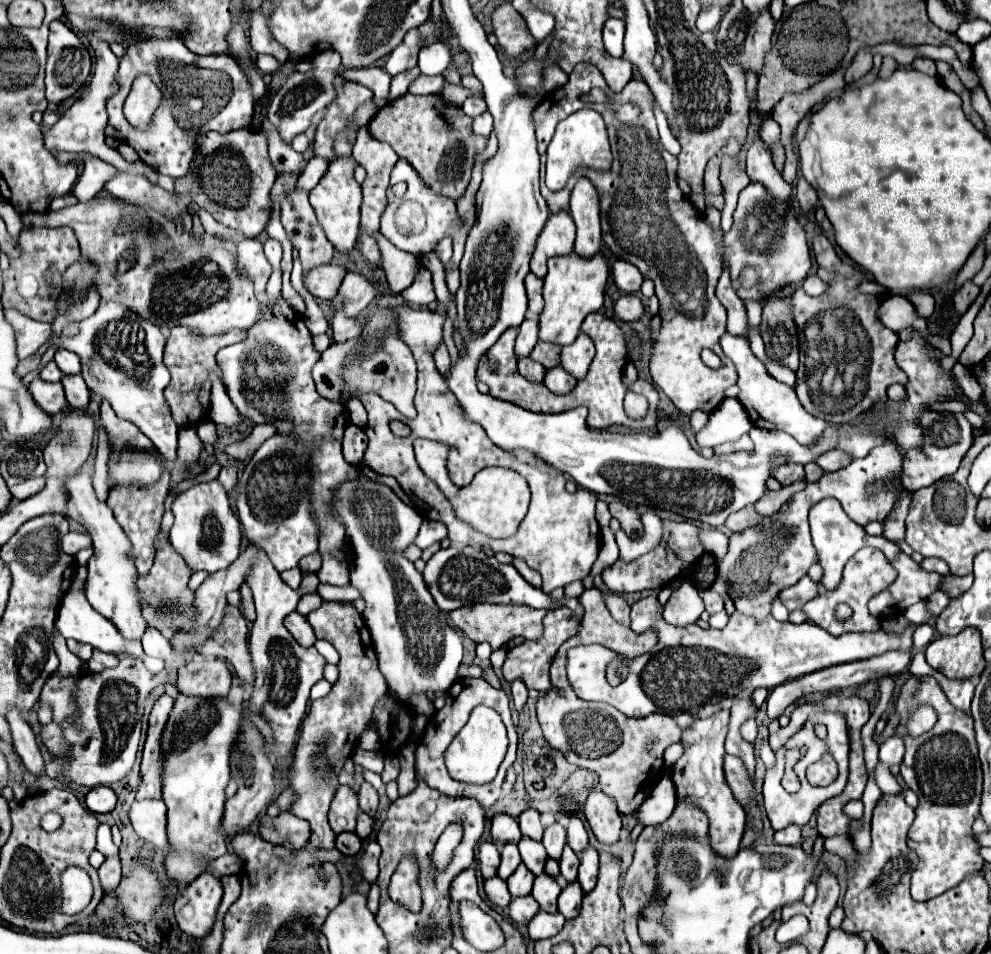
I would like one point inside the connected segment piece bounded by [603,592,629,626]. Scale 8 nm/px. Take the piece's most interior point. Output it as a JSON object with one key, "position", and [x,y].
{"position":[619,608]}

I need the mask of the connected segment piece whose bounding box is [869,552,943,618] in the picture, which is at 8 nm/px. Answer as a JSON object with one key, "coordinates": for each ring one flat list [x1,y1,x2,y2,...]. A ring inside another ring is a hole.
{"coordinates":[[899,552,891,560,891,564,897,570,895,582,869,600,869,612,877,618,905,612,911,604,927,600,933,592,941,588,943,576,939,576,937,572,923,570,913,558,905,556,903,552]]}

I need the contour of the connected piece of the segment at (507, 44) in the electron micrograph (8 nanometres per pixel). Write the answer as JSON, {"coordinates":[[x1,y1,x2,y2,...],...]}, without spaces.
{"coordinates":[[511,2,501,4,493,12,493,26,503,56,507,60,515,60,523,56,529,48,537,46,537,40,531,36,523,16,511,6]]}

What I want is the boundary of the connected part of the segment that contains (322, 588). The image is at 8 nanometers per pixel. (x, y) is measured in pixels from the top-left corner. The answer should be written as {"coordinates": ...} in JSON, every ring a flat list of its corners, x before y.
{"coordinates":[[319,584,317,592,323,600,349,600,349,602,353,602,353,600,361,598,361,594,357,592,357,588,353,588,353,584,347,584,347,586]]}

